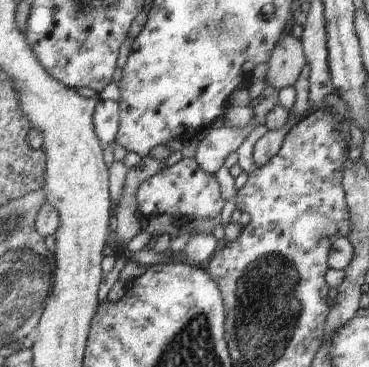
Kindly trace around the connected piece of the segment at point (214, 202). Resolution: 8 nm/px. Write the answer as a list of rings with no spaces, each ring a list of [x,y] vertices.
[[[181,159],[170,167],[147,178],[136,191],[139,214],[150,216],[195,216],[214,218],[221,213],[225,200],[213,174],[208,174],[194,159]]]

